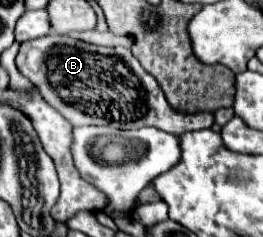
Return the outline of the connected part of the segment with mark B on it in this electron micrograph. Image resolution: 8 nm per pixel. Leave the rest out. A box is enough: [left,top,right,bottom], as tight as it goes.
[17,36,213,134]

